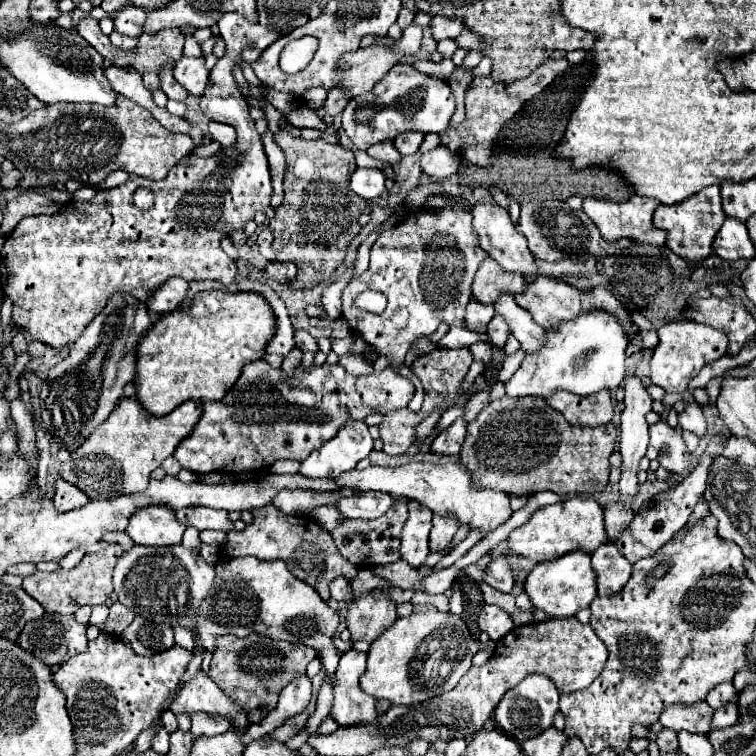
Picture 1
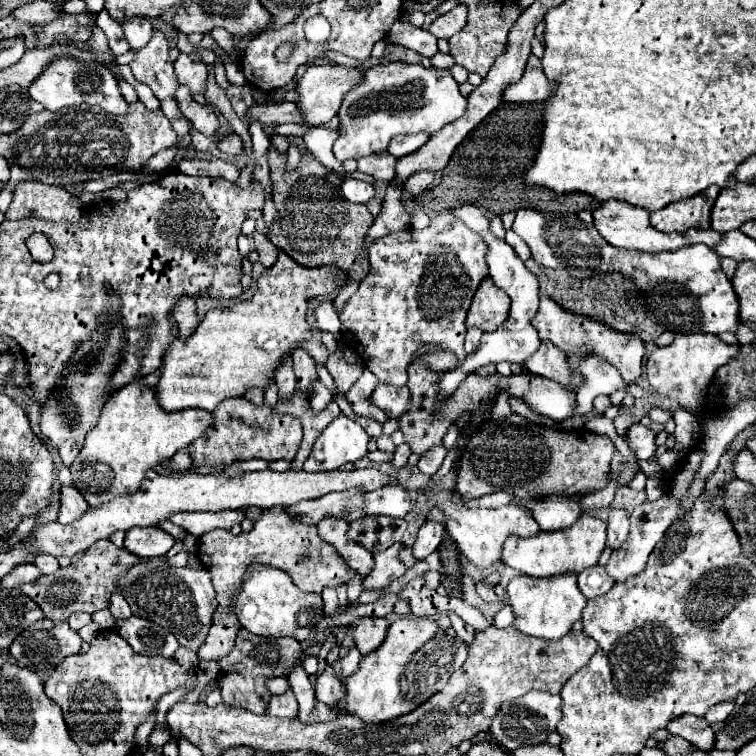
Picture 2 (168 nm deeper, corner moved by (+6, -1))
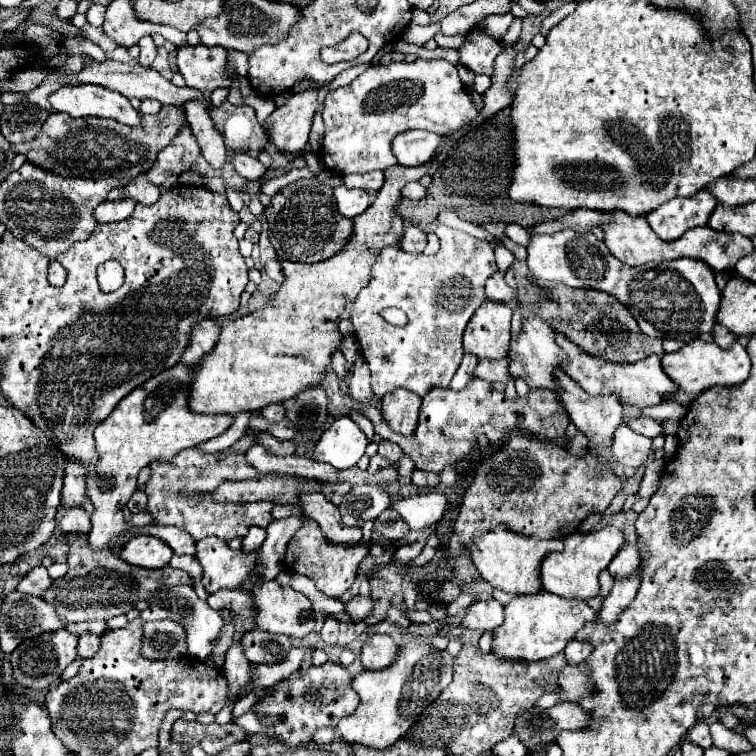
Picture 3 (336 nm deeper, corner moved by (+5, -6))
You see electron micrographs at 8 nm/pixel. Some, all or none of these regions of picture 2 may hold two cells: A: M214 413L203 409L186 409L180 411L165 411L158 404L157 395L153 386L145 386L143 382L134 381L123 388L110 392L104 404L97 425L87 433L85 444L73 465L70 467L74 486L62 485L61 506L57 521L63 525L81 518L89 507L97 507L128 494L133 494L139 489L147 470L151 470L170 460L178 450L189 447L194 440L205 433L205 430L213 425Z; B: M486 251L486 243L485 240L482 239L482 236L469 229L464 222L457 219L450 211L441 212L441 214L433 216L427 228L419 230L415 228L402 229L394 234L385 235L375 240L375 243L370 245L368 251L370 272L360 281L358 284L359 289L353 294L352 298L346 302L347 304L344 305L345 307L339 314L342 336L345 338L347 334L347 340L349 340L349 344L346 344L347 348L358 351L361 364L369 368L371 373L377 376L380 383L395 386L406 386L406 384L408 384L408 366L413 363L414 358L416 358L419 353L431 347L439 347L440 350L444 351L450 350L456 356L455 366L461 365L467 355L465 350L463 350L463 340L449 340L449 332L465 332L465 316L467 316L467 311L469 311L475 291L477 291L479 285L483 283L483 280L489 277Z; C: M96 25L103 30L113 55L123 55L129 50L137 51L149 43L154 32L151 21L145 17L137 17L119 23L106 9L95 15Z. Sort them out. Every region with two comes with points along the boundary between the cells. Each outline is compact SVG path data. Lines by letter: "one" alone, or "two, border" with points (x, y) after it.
A: two, border (73, 487), (82, 495), (89, 506)
B: one
C: two, border (121, 23), (121, 31), (124, 34), (124, 38), (132, 48)

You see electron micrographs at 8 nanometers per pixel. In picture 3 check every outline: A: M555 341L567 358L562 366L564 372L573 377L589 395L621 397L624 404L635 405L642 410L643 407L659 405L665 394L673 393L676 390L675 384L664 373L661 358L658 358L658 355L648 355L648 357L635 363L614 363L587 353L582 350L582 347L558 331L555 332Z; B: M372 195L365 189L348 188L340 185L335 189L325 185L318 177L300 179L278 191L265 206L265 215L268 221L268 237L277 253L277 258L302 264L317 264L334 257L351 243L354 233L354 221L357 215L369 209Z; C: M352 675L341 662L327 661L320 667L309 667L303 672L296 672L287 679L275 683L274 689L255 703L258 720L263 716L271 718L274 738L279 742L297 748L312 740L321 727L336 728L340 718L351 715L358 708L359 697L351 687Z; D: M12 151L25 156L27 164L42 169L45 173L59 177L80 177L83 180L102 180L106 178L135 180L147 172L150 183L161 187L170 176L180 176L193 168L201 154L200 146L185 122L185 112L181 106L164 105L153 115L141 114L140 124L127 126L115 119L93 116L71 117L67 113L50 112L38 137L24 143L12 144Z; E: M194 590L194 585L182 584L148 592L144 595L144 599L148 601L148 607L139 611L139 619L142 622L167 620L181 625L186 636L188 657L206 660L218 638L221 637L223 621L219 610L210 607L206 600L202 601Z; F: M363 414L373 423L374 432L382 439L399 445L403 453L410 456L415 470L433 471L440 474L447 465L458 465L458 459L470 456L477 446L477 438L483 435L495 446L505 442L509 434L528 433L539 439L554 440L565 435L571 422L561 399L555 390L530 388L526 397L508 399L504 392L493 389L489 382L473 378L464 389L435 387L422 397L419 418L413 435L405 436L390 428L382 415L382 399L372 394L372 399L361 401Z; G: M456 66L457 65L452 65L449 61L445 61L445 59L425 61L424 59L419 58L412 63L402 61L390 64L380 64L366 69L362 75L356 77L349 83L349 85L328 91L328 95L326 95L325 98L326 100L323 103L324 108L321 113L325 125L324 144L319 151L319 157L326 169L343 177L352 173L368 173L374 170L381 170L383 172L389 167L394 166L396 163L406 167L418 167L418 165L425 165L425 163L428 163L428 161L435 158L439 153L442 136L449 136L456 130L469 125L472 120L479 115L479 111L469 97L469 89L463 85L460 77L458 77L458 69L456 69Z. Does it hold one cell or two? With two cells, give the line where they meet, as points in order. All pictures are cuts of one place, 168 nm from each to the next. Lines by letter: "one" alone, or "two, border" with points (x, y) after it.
A: one
B: two, border (334, 189), (333, 197), (337, 210), (352, 220)
C: one
D: two, border (184, 122), (180, 124), (170, 142), (157, 154), (155, 161), (146, 171)
E: one
F: one
G: two, border (442, 135), (422, 129), (400, 132), (391, 141), (390, 146), (391, 153), (396, 162)

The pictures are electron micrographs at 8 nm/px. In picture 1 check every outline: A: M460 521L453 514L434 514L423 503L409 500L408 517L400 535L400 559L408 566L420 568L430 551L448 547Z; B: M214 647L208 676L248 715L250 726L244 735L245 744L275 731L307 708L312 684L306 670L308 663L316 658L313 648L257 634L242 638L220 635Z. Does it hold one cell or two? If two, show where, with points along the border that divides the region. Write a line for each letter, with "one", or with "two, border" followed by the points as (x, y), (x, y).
A: two, border (434, 514), (431, 517), (431, 527), (428, 535), (428, 548), (430, 550)
B: two, border (305, 674), (297, 674), (280, 691), (277, 702), (271, 710), (258, 722), (250, 724)

